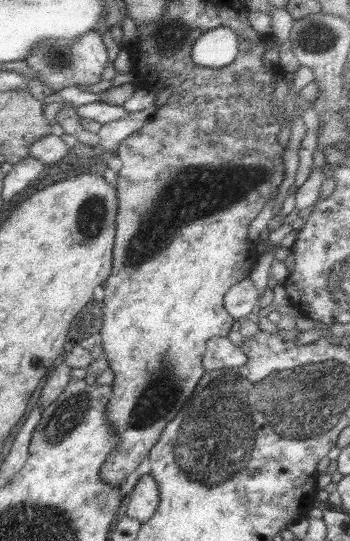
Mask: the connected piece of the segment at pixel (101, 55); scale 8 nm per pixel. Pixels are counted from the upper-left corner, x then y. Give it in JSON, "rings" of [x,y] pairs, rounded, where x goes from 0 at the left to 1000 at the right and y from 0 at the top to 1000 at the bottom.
{"rings":[[[277,52],[254,54],[223,76],[189,72],[137,72],[120,83],[91,87],[77,104],[66,105],[89,133],[111,142],[120,155],[154,168],[206,157],[251,157],[280,153],[297,124],[309,120],[309,91],[291,74],[294,61]]]}

